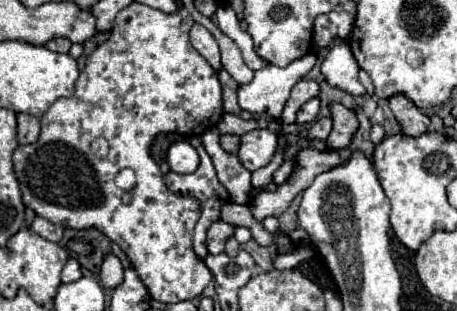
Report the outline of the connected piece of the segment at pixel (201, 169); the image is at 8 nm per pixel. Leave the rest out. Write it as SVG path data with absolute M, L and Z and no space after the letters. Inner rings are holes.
M194 136L194 138L190 138L190 144L196 146L196 150L198 150L198 154L200 154L200 166L198 166L198 170L192 172L192 174L172 174L172 172L170 172L170 174L164 176L164 180L166 180L166 186L168 186L174 194L190 196L190 198L194 198L194 200L200 204L200 218L198 218L196 228L194 228L194 252L196 252L200 258L206 258L206 254L208 254L208 250L206 250L206 230L208 230L208 226L210 226L214 220L220 220L220 208L230 200L230 194L228 194L228 190L218 182L216 170L214 170L212 162L210 162L210 156L208 156L206 150L202 148L200 140Z

